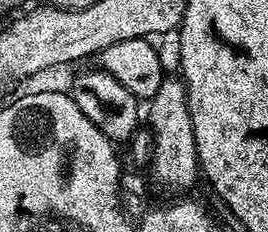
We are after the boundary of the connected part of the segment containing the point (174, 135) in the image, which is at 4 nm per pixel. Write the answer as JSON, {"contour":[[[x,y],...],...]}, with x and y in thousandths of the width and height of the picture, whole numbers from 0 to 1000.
{"contour":[[[657,319],[616,323],[590,405],[560,418],[545,448],[545,534],[567,573],[567,703],[560,746],[612,810],[646,810],[679,836],[694,810],[739,776],[746,690],[731,677],[724,612],[724,526],[709,526],[701,392],[683,341]]]}

